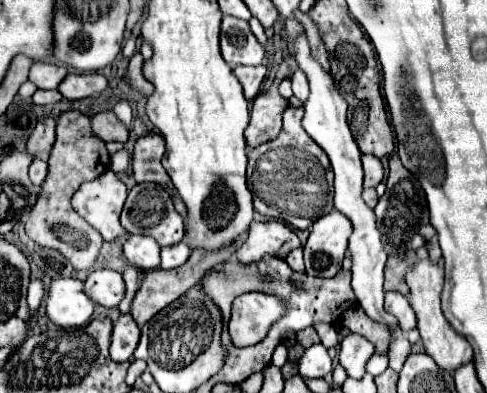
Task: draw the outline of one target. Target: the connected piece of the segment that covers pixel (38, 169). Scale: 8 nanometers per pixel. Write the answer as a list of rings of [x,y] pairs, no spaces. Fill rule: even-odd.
[[[35,157],[31,167],[29,167],[29,177],[35,185],[41,185],[47,177],[47,159],[45,157]]]

